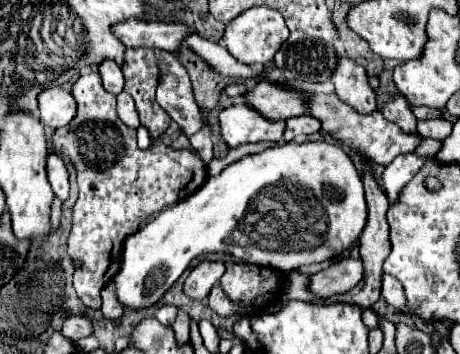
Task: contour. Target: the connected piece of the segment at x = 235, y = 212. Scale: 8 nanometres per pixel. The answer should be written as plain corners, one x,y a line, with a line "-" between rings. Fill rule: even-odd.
287,142
283,146
275,146
275,148
267,148
259,154
249,154
249,156
243,156
241,160
229,164
219,176
211,176
205,180
205,184
193,192
189,198
169,206
167,210
163,210
161,214
157,214
157,218
153,218
149,224
141,226
133,236
129,236
125,240
125,246
123,246
123,260
121,260
121,270
119,274
113,278
115,284
117,284
117,296
121,300
123,306
129,306
133,310
139,310
139,308
147,308
151,304
155,304
171,286
173,282
187,270
189,262
201,254
213,254
213,252
223,252
223,254
231,254
235,260
243,262
243,264
259,264
263,268
275,268
275,270
293,270
293,268
299,268
299,266
307,266
307,264
315,264
315,262
325,262
325,260
333,260
337,256
341,256
347,248
351,248
351,244
359,238
363,226
365,226
365,220
367,220
367,206
365,206
365,194
363,194
363,182
361,182
361,176
355,168
355,164
351,162
349,154
339,146
339,144
333,144
333,142

